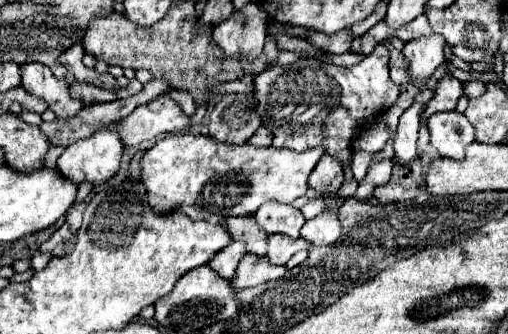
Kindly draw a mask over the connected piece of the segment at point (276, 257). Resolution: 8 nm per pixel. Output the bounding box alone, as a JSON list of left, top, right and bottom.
[266,233,310,265]

